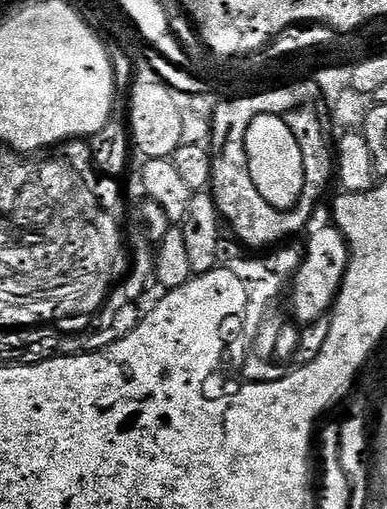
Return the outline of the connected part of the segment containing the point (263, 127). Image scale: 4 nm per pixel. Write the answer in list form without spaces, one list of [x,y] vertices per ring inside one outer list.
[[[266,112],[254,113],[245,137],[247,164],[251,172],[251,180],[255,180],[255,188],[259,188],[259,196],[271,204],[271,208],[293,210],[297,206],[299,193],[299,155],[295,132],[280,114]]]

